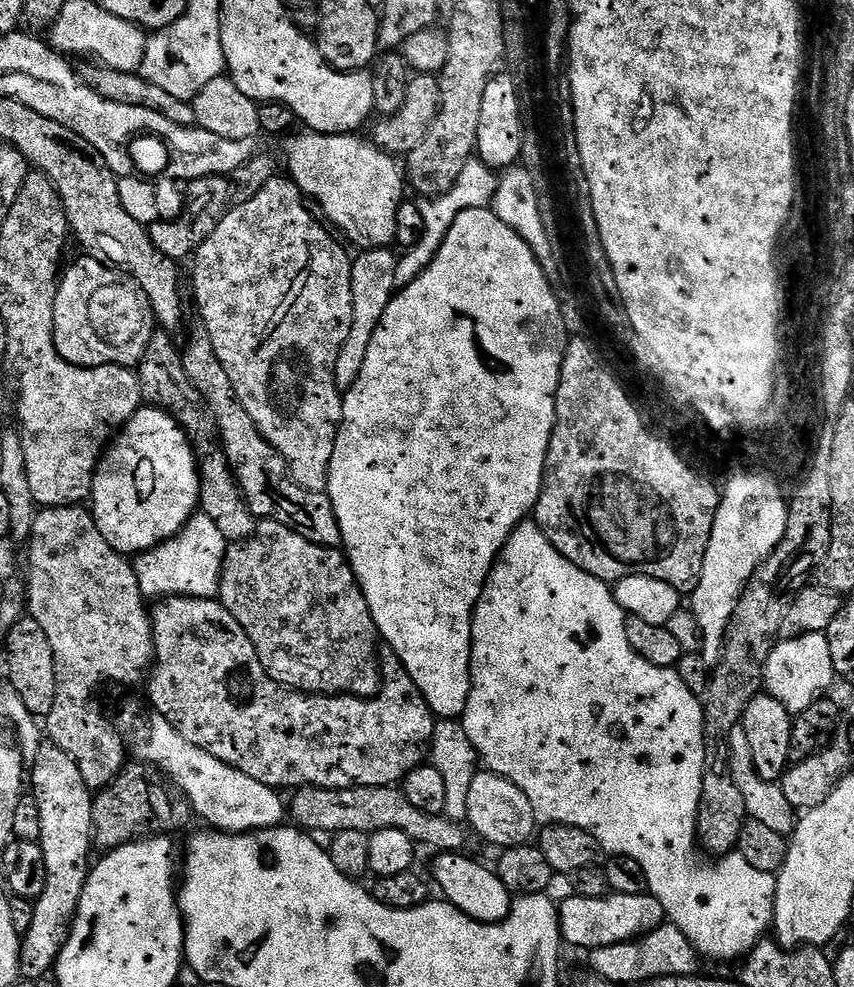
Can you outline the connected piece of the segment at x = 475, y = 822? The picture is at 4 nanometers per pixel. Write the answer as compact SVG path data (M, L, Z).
M480 770L480 773L472 776L470 794L466 794L466 814L467 827L475 835L477 832L486 843L497 844L500 850L529 843L538 828L530 798L526 798L526 794L522 794L514 782L487 770Z

